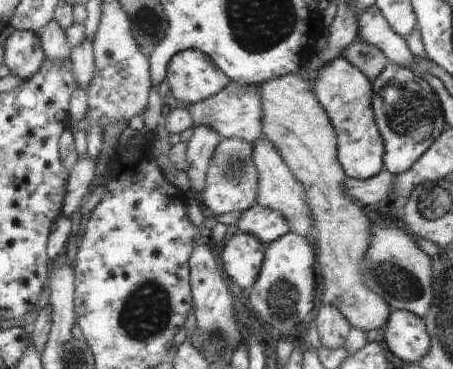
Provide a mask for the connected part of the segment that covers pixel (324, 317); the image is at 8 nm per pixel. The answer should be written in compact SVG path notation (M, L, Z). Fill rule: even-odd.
M323 305L316 317L316 328L321 340L319 347L339 349L345 345L347 335L351 333L353 327L345 316L337 311L337 307Z

